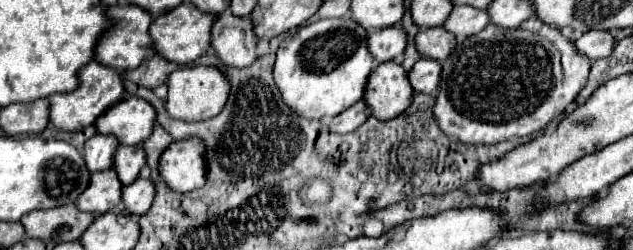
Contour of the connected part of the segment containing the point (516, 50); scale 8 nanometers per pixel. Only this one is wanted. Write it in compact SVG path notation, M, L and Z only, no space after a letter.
M540 21L536 23L536 31L524 29L524 23L518 29L506 31L498 25L488 25L478 35L458 43L450 57L442 63L440 93L432 111L442 133L468 145L492 145L510 137L526 137L544 129L552 119L564 113L564 109L584 89L588 71L590 61L582 57L574 49L574 43L564 39L558 29L552 29Z

